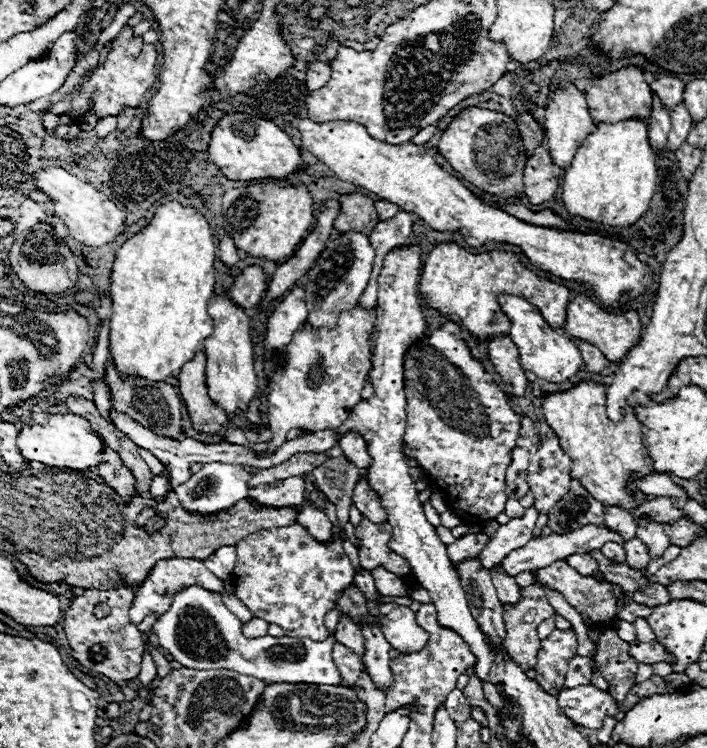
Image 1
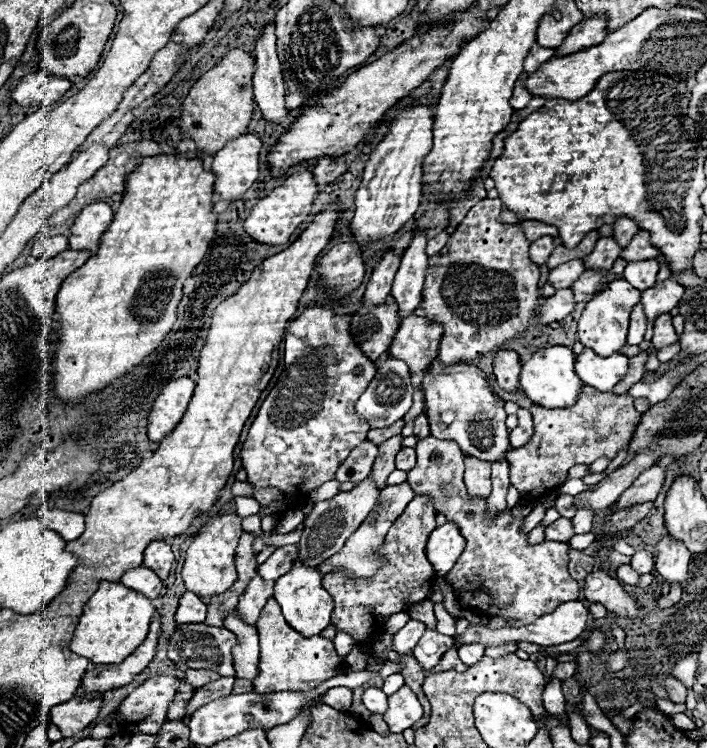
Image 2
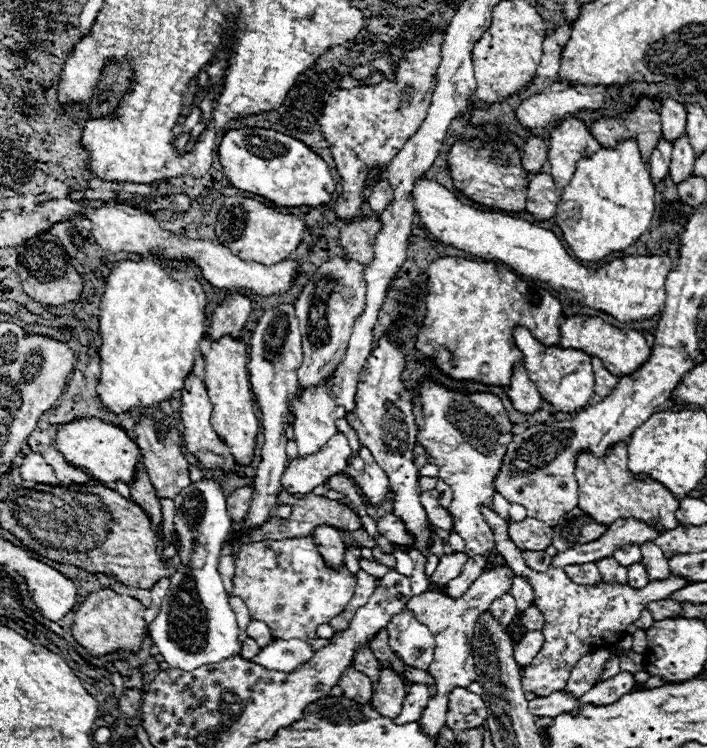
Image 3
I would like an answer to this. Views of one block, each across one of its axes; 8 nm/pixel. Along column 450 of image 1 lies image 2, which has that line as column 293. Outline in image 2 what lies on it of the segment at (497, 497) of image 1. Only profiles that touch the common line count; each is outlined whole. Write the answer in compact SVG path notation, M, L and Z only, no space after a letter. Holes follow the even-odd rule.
M316 304L316 306L310 306L310 308L306 308L302 314L300 314L300 318L296 318L294 322L290 322L288 324L288 328L286 328L286 336L284 336L284 372L282 372L282 376L280 376L280 380L276 382L276 386L270 390L270 394L268 394L268 398L264 400L264 404L260 406L260 412L258 412L258 416L256 416L256 420L252 422L252 426L250 426L250 430L248 430L248 436L246 436L246 440L242 442L242 448L240 448L240 452L238 452L238 456L240 456L240 460L242 460L242 466L244 466L244 470L246 470L246 474L248 474L248 482L250 484L254 484L256 488L276 488L276 490L280 490L282 494L284 494L284 500L282 502L274 502L274 504L270 504L270 506L260 506L260 518L264 518L264 516L270 516L270 514L278 514L278 516L282 516L282 514L286 514L288 510L292 510L292 508L300 508L302 504L306 504L308 502L308 492L312 492L314 488L318 488L318 486L322 486L324 482L328 482L328 480L334 480L334 476L336 476L336 470L340 468L340 464L348 458L348 454L358 446L358 444L362 444L364 440L366 440L366 432L370 430L370 426L368 426L368 422L366 420L360 420L360 416L356 416L356 400L360 398L360 394L368 388L368 384L370 384L370 380L374 378L374 374L376 374L376 366L360 352L360 348L352 342L352 336L350 336L350 312L348 312L348 308L346 306L342 306L342 304Z

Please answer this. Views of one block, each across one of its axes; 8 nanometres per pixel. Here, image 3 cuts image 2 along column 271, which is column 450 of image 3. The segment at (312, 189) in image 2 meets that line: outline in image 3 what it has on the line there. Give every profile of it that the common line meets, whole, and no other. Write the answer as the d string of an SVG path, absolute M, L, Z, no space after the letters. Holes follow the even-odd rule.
M420 178L414 188L414 208L430 234L444 244L460 248L480 258L506 262L514 272L548 282L552 290L576 300L588 308L602 310L620 322L650 320L664 310L666 276L676 266L668 256L628 256L616 258L594 270L576 262L556 238L552 230L538 228L526 220L512 218L500 212L482 212L464 206L454 194L434 180Z

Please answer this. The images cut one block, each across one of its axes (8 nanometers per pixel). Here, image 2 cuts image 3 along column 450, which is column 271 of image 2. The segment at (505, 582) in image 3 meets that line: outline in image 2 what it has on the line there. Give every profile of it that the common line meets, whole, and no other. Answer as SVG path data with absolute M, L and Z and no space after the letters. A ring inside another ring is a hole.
M270 598L262 608L260 618L256 620L256 628L260 634L260 662L258 662L258 676L254 680L256 692L262 694L284 692L284 690L306 692L316 688L324 680L338 676L346 668L346 662L338 658L332 640L326 640L322 636L304 638L296 630L292 630L286 624L280 606L274 598Z

